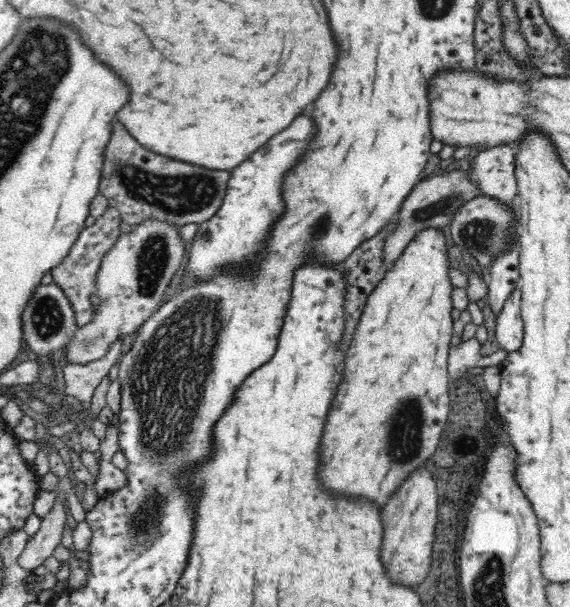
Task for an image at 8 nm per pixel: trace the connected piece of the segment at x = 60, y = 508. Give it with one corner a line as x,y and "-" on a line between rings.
59,493
54,506
42,518
38,532
28,538
22,554
18,557
18,564
27,572
38,568
46,558
52,556
54,548
61,544
62,526
68,516
66,510
66,497

